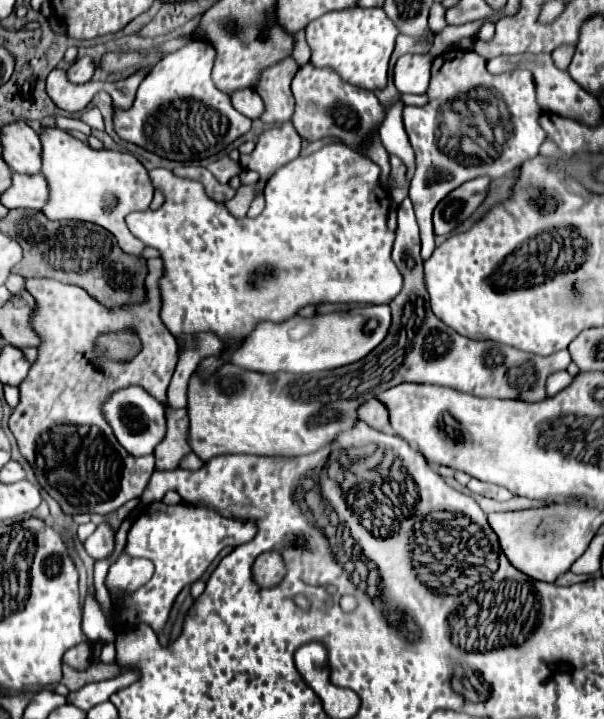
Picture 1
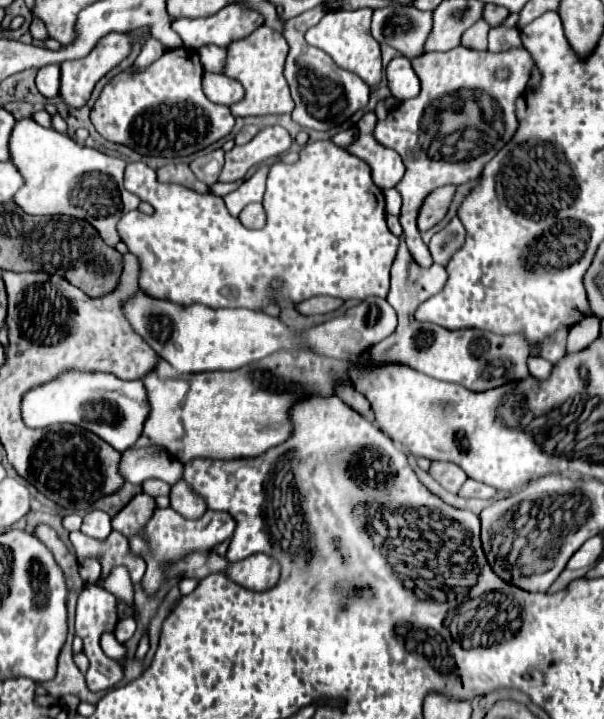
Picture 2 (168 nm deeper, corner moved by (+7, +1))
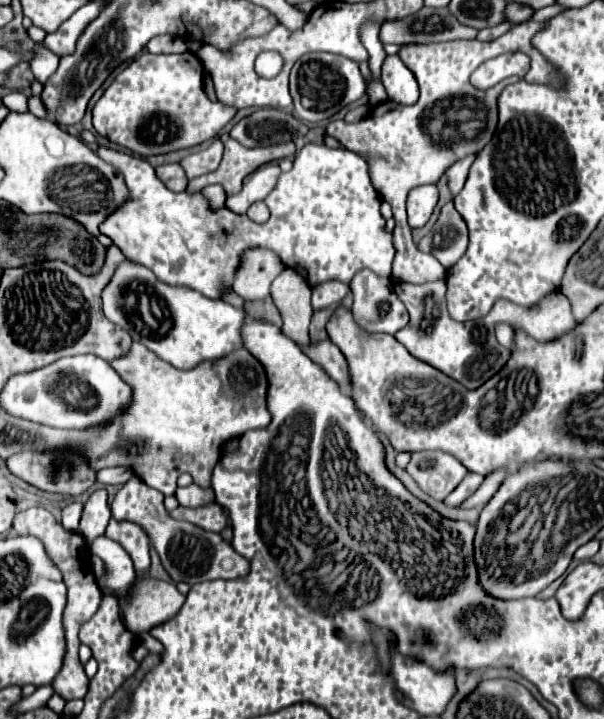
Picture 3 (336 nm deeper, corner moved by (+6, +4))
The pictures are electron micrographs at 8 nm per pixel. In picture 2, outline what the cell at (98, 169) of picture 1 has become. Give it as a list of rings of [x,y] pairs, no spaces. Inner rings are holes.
[[[21,119],[15,123],[11,137],[9,137],[9,159],[17,167],[17,171],[21,171],[21,175],[25,179],[23,187],[13,195],[13,201],[25,213],[29,213],[29,215],[71,215],[71,217],[85,219],[87,223],[91,223],[97,229],[99,237],[109,247],[115,247],[115,243],[119,243],[115,225],[121,219],[121,215],[137,209],[141,203],[133,193],[129,193],[123,187],[123,171],[127,165],[123,159],[109,157],[97,149],[79,145],[71,137],[57,133],[55,129],[45,129],[39,123],[35,123],[33,119]]]

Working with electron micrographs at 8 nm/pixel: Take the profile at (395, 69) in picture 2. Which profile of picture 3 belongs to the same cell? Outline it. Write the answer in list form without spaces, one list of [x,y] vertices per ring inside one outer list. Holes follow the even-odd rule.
[[[386,56],[382,64],[382,84],[388,98],[394,102],[414,104],[418,100],[418,82],[400,56]]]

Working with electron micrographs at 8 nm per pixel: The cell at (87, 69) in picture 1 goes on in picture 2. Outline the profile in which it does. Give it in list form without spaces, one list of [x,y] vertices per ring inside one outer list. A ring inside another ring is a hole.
[[[107,33],[105,37],[101,37],[101,39],[97,41],[97,45],[93,47],[93,51],[91,51],[87,57],[61,63],[61,87],[59,87],[59,97],[63,99],[63,103],[69,105],[69,107],[75,107],[75,109],[83,107],[83,105],[89,101],[95,83],[97,83],[103,75],[107,75],[113,67],[117,67],[117,65],[131,53],[133,41],[135,41],[135,37],[133,37],[131,33]]]

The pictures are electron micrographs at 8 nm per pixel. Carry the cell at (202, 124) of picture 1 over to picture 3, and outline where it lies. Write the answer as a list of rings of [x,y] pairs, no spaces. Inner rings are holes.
[[[144,52],[138,58],[134,58],[114,78],[114,82],[106,88],[102,98],[96,102],[96,106],[92,110],[94,130],[100,136],[106,136],[108,140],[112,140],[136,154],[142,154],[142,156],[168,154],[174,150],[198,146],[198,144],[214,138],[236,114],[236,108],[224,106],[222,102],[212,102],[204,92],[202,80],[204,80],[204,68],[194,52],[160,54],[160,56]]]

